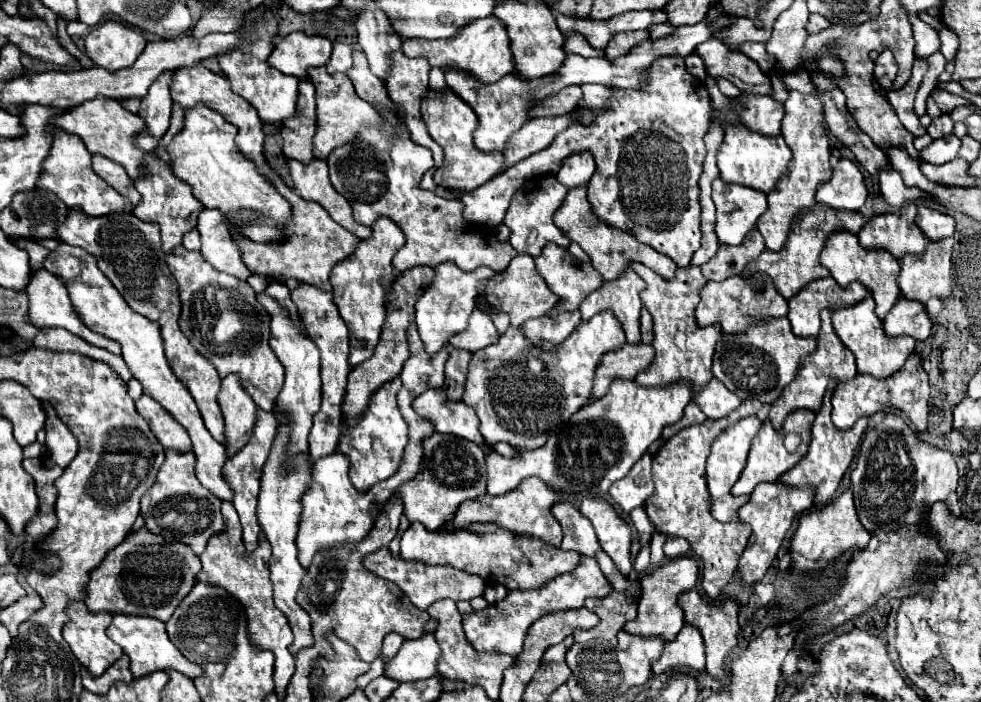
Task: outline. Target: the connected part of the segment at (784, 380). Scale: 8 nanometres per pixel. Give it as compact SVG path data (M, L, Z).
M773 318L759 326L751 326L741 336L723 334L717 342L713 356L713 376L719 378L727 388L743 400L761 400L763 404L773 404L783 388L797 376L803 358L817 350L815 338L799 338L791 334L787 318Z

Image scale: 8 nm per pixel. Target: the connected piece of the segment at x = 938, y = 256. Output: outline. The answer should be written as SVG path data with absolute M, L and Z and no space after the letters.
M953 238L929 242L923 258L903 258L897 284L901 296L925 304L929 298L951 298L951 248Z

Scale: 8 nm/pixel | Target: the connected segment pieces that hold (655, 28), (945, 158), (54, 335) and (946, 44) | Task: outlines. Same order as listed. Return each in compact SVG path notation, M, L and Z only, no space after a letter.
M653 24L647 30L649 30L649 38L651 40L659 40L659 38L665 38L665 36L673 34L677 28L675 26L669 26L669 24Z
M949 134L947 138L941 140L933 140L931 146L927 146L925 150L921 150L921 158L925 162L933 162L933 164L943 164L955 158L955 152L959 150L961 140L955 134Z
M45 328L43 332L39 332L35 336L33 346L53 350L53 352L77 352L77 354L85 354L93 360L103 362L103 348L91 346L83 338L71 334L69 330L63 330L63 328Z
M944 27L939 31L941 40L940 52L945 56L948 62L955 62L955 53L959 48L958 36Z

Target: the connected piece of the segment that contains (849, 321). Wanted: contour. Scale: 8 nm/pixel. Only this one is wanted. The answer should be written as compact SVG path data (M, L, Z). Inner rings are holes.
M871 294L863 302L851 308L839 308L837 312L833 312L833 328L839 340L855 354L857 372L885 380L903 368L907 358L915 352L915 340L913 338L895 338L895 340L887 338L883 334L883 324L875 316L873 308L875 308L875 302L871 302Z

